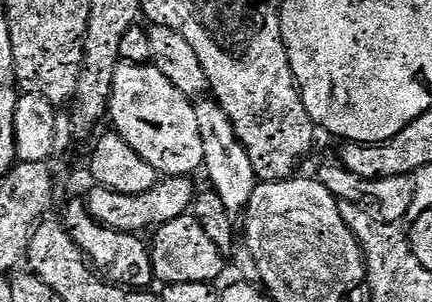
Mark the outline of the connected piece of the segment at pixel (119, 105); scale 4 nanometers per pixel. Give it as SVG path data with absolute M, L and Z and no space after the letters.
M119 64L113 75L109 121L115 124L112 125L114 132L163 177L191 177L203 169L205 143L201 143L201 130L197 127L197 111L192 98L177 91L177 87L173 87L173 83L169 83L169 79L165 79L165 75L161 75L154 65Z

